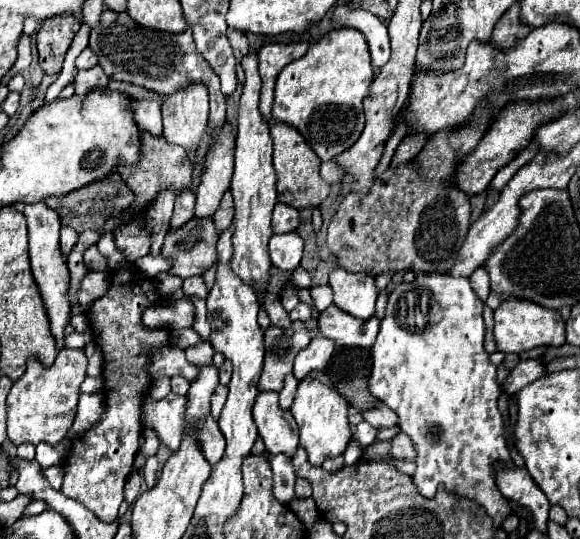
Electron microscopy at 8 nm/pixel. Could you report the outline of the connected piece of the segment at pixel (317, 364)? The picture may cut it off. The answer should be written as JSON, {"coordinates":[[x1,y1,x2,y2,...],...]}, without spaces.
{"coordinates":[[321,335,313,337,311,343,295,357,293,375,301,381,303,377,307,377,307,373,315,369,325,369,333,355,333,349,335,349,335,343,331,339,325,339]]}

